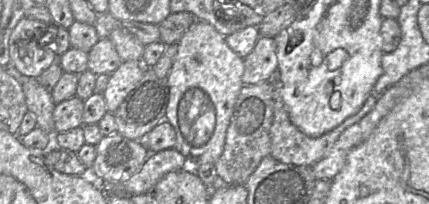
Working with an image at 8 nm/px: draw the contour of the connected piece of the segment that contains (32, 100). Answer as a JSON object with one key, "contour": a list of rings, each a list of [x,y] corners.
{"contour":[[[31,78],[21,86],[28,111],[35,116],[37,127],[54,135],[53,110],[56,104],[53,102],[51,93],[40,84],[37,78]]]}

